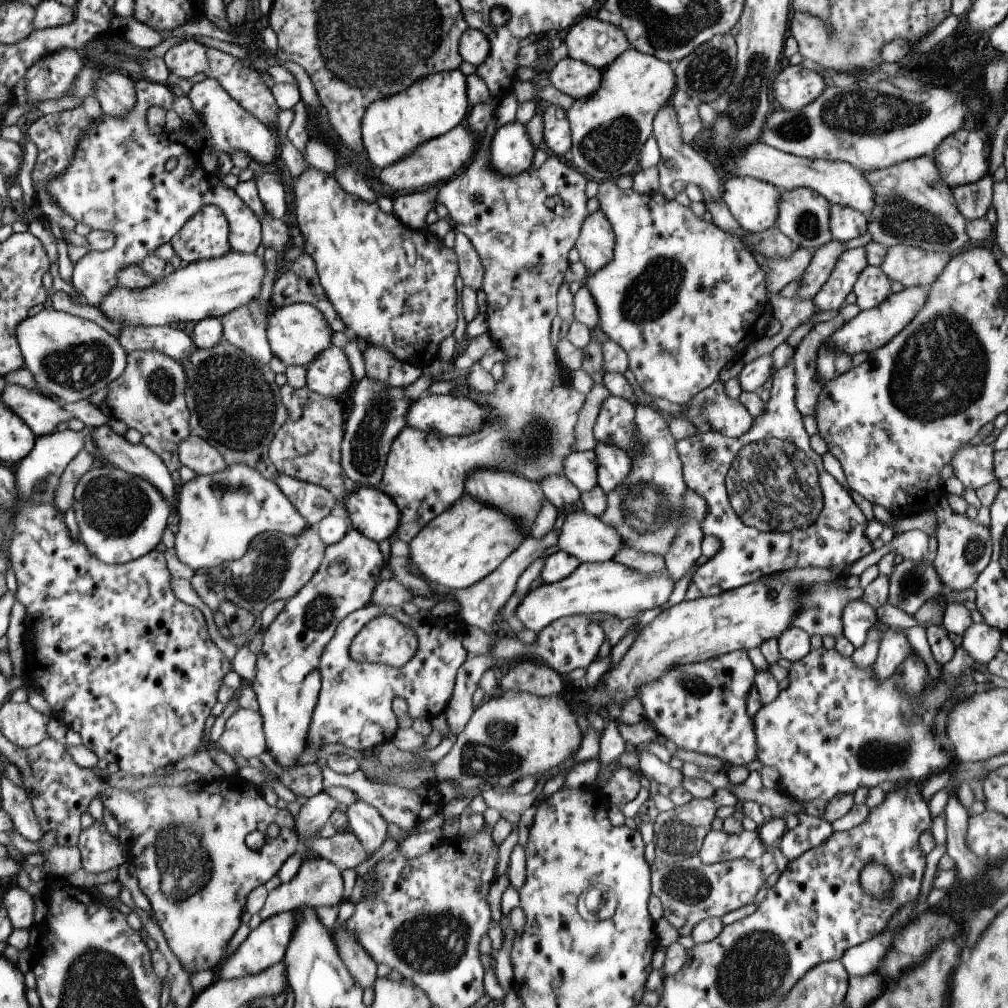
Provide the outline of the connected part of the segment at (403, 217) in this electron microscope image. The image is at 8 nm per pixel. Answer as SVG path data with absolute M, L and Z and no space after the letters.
M442 185L432 186L424 192L400 195L393 199L393 214L408 228L424 230L427 228L426 214L438 205L436 196Z

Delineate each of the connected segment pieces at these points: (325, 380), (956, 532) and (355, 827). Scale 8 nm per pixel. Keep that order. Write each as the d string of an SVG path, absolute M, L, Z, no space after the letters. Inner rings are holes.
M330 345L306 366L307 387L318 394L338 399L354 386L354 376L343 349Z
M946 495L936 504L934 514L936 514L937 552L933 566L942 584L946 591L962 592L962 590L973 588L979 574L991 560L992 541L989 527L969 519L966 514L954 512Z
M357 801L345 807L344 811L348 818L347 829L358 837L365 850L368 852L379 850L388 834L387 822L378 810L364 801Z

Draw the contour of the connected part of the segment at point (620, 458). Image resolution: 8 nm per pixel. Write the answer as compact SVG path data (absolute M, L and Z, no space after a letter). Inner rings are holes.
M596 442L593 451L596 453L596 464L598 464L597 486L608 494L616 486L619 487L632 470L631 458L622 448L602 442Z

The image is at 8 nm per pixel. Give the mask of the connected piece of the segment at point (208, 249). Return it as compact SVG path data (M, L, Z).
M206 205L182 225L171 238L170 244L183 264L190 264L228 254L233 250L228 238L230 227L224 211L218 206Z

